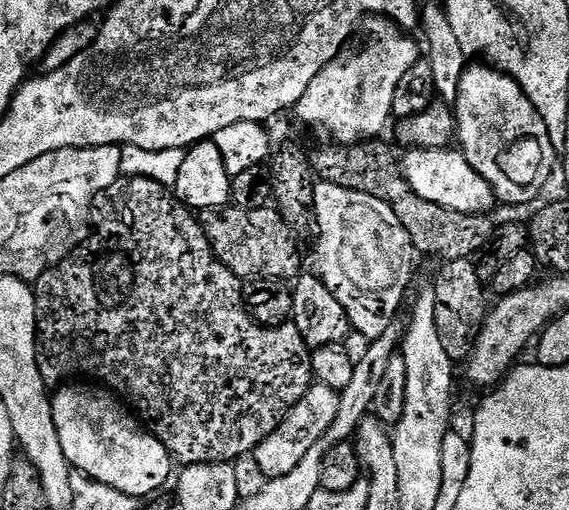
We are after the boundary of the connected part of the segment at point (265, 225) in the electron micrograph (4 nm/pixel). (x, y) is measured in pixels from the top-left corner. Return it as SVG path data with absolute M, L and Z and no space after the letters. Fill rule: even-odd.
M227 205L212 211L201 212L200 222L202 231L210 242L210 248L214 251L215 259L223 263L239 279L290 281L299 274L298 247L294 244L293 235L295 232L282 218L281 212L273 206L267 205L260 209L245 211L239 207Z

